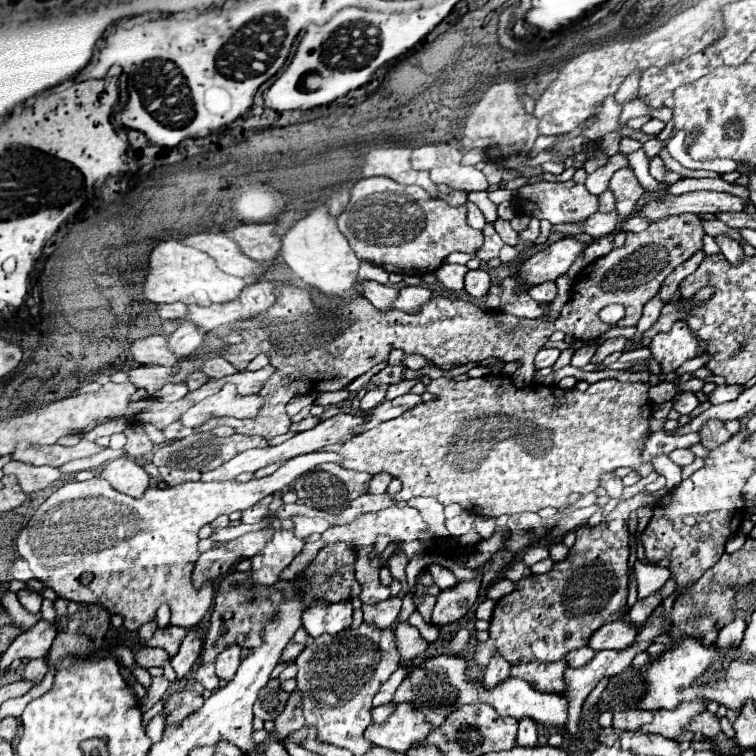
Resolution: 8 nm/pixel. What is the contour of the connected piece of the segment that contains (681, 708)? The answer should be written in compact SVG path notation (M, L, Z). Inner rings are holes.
M696 699L690 703L680 703L674 711L658 709L654 711L654 719L648 725L642 725L640 731L646 735L662 735L666 739L676 739L682 733L686 733L686 727L690 721L698 715L704 713L708 707L706 699Z

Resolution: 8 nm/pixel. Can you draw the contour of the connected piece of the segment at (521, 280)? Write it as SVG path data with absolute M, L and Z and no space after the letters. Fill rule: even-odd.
M562 239L558 243L552 243L550 247L538 251L528 261L524 261L514 279L522 291L528 291L542 281L556 281L568 271L568 267L582 251L584 243L576 239Z

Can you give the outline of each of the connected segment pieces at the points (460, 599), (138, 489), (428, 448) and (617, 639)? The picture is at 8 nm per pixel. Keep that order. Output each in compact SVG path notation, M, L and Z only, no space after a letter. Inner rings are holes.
M476 575L476 579L472 579L472 581L462 581L462 585L458 585L458 589L440 591L436 595L436 605L434 605L430 623L442 627L442 625L448 625L448 623L464 617L478 599L480 579L482 577Z
M120 457L110 461L104 471L102 477L116 489L122 491L124 495L130 497L142 497L142 493L148 489L148 473L144 471L144 467L140 467L138 463L134 463L128 457Z
M488 375L488 377L480 377L480 379L466 379L462 383L456 383L452 381L450 377L440 377L440 379L432 379L428 385L426 385L428 393L434 393L436 399L434 401L426 401L422 405L416 405L414 409L406 411L404 415L396 417L396 419L390 419L370 431L364 431L362 435L358 435L358 441L350 441L346 445L334 445L334 449L324 449L324 451L336 451L336 453L346 453L346 461L340 463L348 469L354 469L354 471L368 471L368 473L390 473L392 477L400 479L402 481L401 492L397 494L389 494L388 492L384 494L367 494L354 499L348 503L348 507L341 511L340 513L326 513L322 509L314 509L314 507L307 506L305 504L300 505L297 503L293 504L283 504L277 511L268 511L268 515L260 522L256 524L243 524L226 527L222 529L215 529L212 533L212 527L210 525L204 525L200 529L200 537L210 537L215 542L225 542L227 540L232 540L238 536L243 535L244 533L250 531L256 531L267 527L267 524L271 518L274 519L291 519L294 516L307 516L307 517L320 517L326 519L332 526L334 525L344 525L353 521L359 514L367 512L376 512L381 509L388 507L391 504L394 504L397 501L408 501L416 495L422 495L422 497L432 497L432 499L438 499L442 505L450 505L450 503L458 503L462 505L466 511L478 515L478 513L484 513L486 517L500 517L500 515L514 515L514 513L524 513L524 511L532 511L532 513L538 513L540 509L544 507L556 507L556 509L564 509L568 503L568 495L570 493L588 493L588 491L594 491L600 487L600 477L604 473L610 473L618 467L630 467L634 471L638 471L642 477L648 477L654 467L652 463L644 461L642 459L642 451L644 451L644 443L648 441L648 437L652 435L650 431L650 419L652 419L652 405L648 401L648 385L646 383L622 383L622 381L616 381L616 379L604 379L604 381L598 381L598 383L592 383L588 387L588 391L578 391L578 389L560 389L556 385L542 385L542 383L532 383L532 385L526 385L522 389L514 387L512 385L512 379L506 377L506 375ZM542 429L548 429L550 431L550 445L542 445Z
M620 617L616 621L608 623L606 627L598 629L594 633L594 637L590 637L588 645L594 651L602 651L602 649L624 649L624 647L628 647L634 641L634 637L636 637L634 625L628 619Z

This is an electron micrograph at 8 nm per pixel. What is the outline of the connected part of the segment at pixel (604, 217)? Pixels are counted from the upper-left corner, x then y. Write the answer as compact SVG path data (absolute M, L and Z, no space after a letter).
M614 211L612 213L594 213L586 219L586 225L562 225L562 227L552 227L556 231L562 231L562 233L588 233L592 235L594 239L600 239L600 237L606 237L608 233L616 231L618 227L618 221L614 217Z

